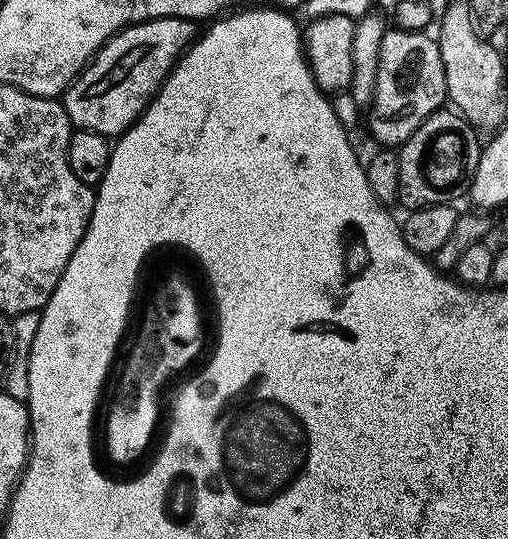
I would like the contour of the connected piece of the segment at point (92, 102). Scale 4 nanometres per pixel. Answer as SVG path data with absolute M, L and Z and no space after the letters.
M168 16L131 24L110 36L63 93L70 125L110 138L120 137L145 113L145 107L173 71L181 53L198 35L199 28L194 21Z

